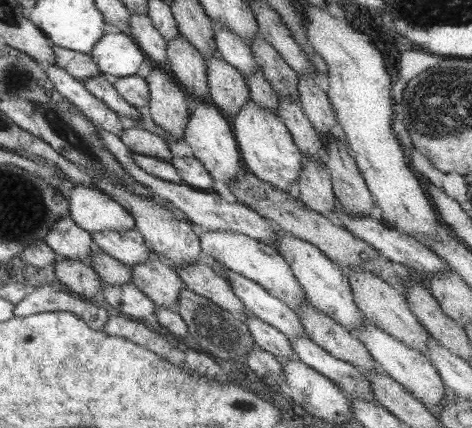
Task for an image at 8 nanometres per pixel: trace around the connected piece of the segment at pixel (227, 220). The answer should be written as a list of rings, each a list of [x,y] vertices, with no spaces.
[[[97,129],[96,133],[99,140],[103,143],[103,146],[111,155],[115,156],[115,159],[123,165],[123,169],[125,169],[131,177],[135,178],[135,181],[139,181],[141,185],[149,187],[157,197],[161,197],[165,202],[171,204],[176,212],[180,212],[181,215],[187,217],[188,221],[194,226],[201,226],[206,231],[242,233],[255,240],[259,240],[259,242],[272,246],[277,245],[277,231],[279,228],[266,218],[261,217],[261,215],[253,211],[253,209],[246,207],[241,202],[227,203],[227,201],[221,199],[219,194],[215,191],[198,190],[183,183],[176,184],[152,176],[135,164],[135,160],[131,157],[132,152],[123,144],[119,136],[103,129]]]

